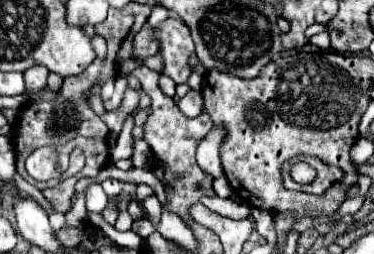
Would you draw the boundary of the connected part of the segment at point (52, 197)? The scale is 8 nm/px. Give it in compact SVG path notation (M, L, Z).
M72 176L72 178L66 178L66 180L62 180L60 184L44 190L44 196L48 198L48 202L54 204L54 208L56 208L58 212L68 212L68 208L70 208L70 198L72 198L72 194L74 194L74 184L76 184L76 182L78 182L78 176Z

